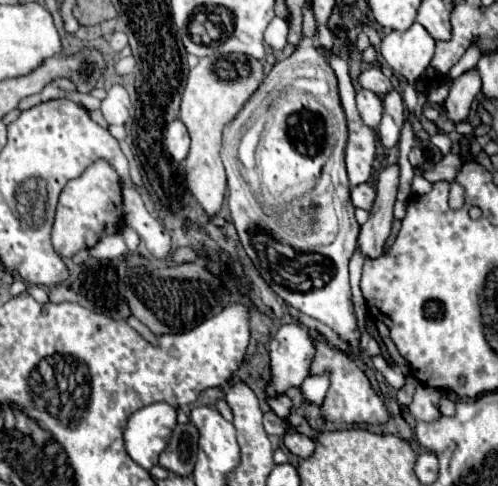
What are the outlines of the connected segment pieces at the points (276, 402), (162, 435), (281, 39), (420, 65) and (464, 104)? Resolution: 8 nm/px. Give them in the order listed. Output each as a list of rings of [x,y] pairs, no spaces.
[[[279,396],[279,398],[271,398],[267,400],[269,408],[279,416],[279,418],[285,418],[289,416],[289,410],[291,410],[291,400],[287,396]]]
[[[155,402],[137,410],[125,428],[125,448],[129,456],[145,470],[151,470],[163,448],[167,448],[175,424],[177,410],[167,402]]]
[[[273,18],[265,30],[265,44],[275,52],[281,52],[287,46],[287,22],[283,18]]]
[[[413,24],[405,32],[393,30],[381,40],[379,48],[391,70],[407,82],[415,82],[425,74],[435,54],[435,40],[421,24]]]
[[[477,70],[465,72],[461,78],[457,78],[451,86],[447,100],[441,106],[447,120],[451,120],[453,124],[467,120],[469,108],[471,108],[473,100],[479,96],[479,92],[481,92],[481,78],[479,78]]]

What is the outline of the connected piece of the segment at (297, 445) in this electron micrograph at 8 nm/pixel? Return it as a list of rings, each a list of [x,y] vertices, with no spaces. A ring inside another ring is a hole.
[[[287,434],[283,438],[283,442],[285,442],[285,446],[289,448],[291,454],[301,456],[301,458],[309,458],[315,450],[315,442],[311,438],[303,436],[303,434]]]

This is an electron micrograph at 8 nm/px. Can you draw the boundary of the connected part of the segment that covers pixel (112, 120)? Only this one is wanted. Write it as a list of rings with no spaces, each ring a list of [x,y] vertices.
[[[113,86],[101,102],[101,112],[109,124],[125,124],[129,118],[129,94],[123,86]]]

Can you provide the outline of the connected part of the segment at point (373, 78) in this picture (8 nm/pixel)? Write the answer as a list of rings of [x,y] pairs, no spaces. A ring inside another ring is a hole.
[[[371,66],[371,68],[363,70],[363,72],[359,74],[359,82],[361,82],[363,88],[367,88],[367,90],[379,94],[379,96],[385,96],[387,92],[393,90],[391,80],[389,80],[377,66]]]

